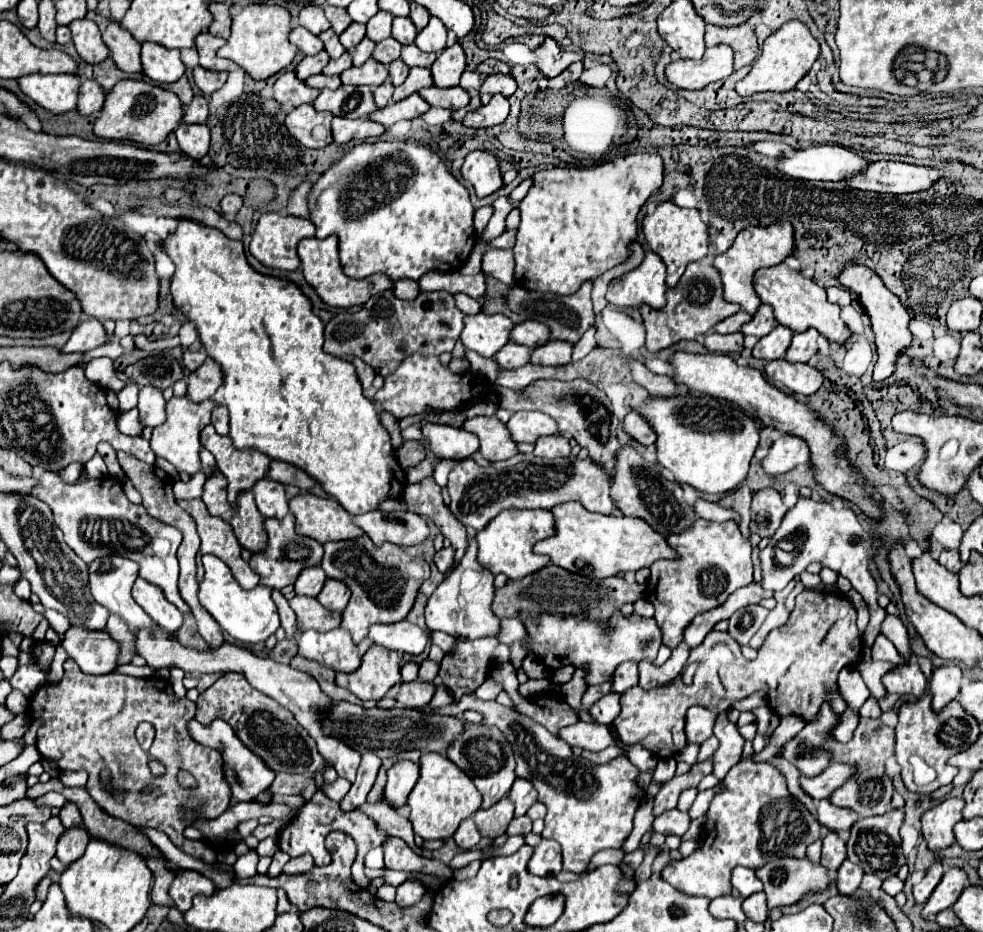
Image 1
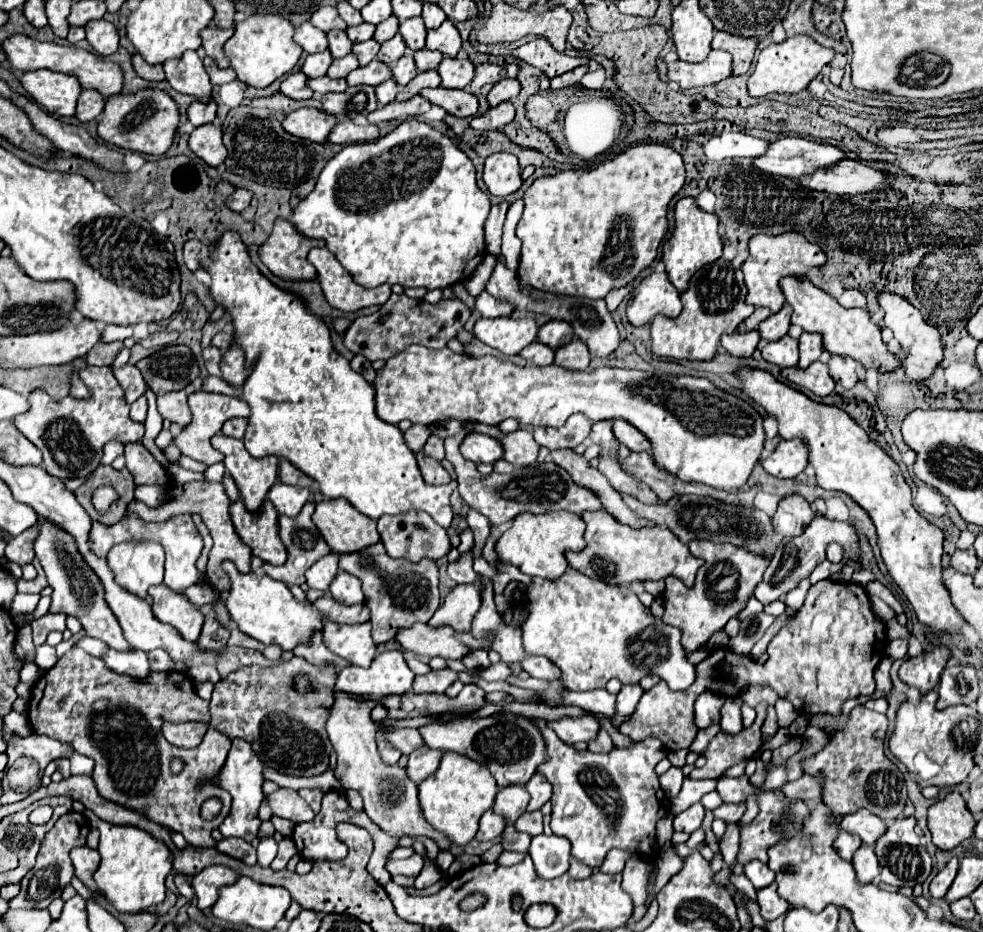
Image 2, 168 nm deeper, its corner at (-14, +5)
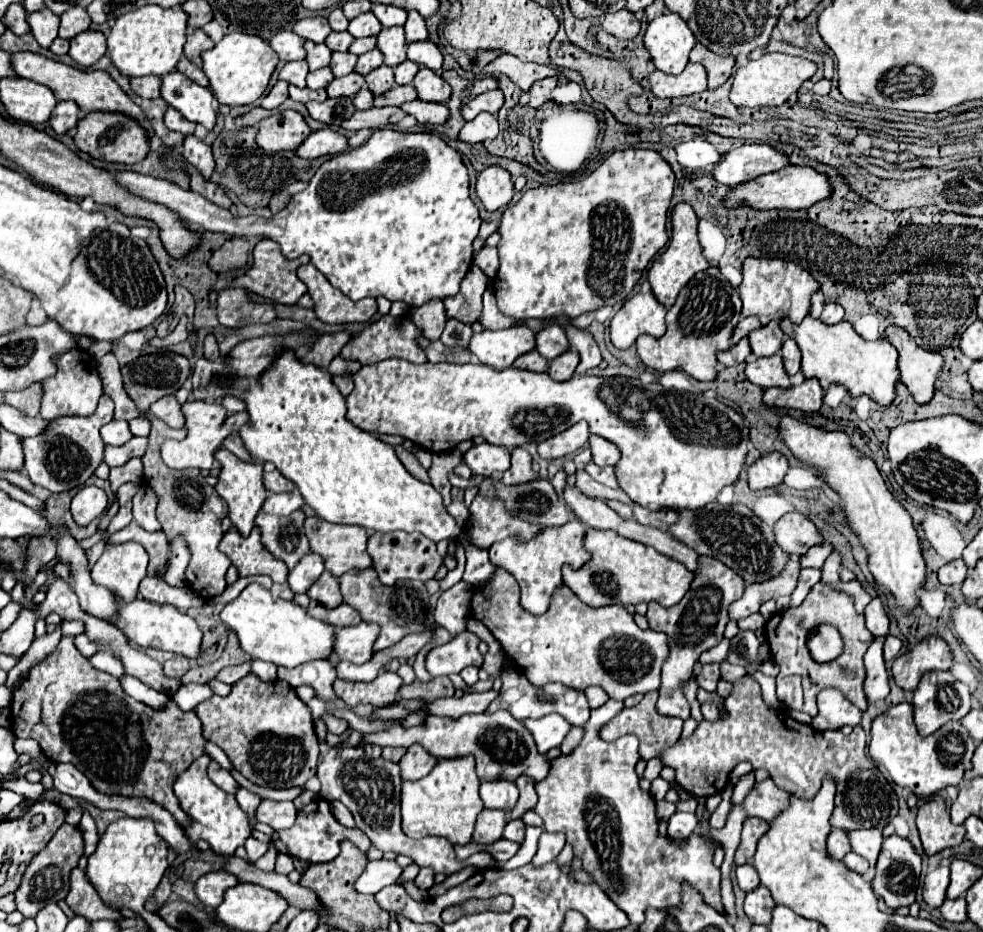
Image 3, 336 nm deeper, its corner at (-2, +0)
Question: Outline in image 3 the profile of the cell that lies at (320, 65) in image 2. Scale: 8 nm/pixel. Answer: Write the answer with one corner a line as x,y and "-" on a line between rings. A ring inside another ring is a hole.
299,60
299,62
287,62
283,66
283,70
279,72
279,78
281,80
287,80
289,84
295,84
295,86
305,86
305,76
309,72
309,66
305,60

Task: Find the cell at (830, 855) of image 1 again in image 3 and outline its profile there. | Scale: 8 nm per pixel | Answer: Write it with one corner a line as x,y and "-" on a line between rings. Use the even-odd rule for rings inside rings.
833,828
829,838
827,838
827,852
835,860
841,860
847,852
851,852
851,844
849,844
847,832
843,832
839,828

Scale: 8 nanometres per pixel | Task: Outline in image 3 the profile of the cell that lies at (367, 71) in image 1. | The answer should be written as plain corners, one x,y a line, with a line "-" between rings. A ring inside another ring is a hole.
351,72
347,76
341,76
341,78
335,78
329,86
327,86
327,94
329,98
337,98
337,96
355,96
361,86
365,84
365,78
357,72

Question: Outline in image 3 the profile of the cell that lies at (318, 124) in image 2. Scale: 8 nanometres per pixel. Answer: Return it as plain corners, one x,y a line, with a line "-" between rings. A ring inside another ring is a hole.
285,110
259,122
257,142
267,152
297,150
309,134
311,128
307,126
305,118
295,110

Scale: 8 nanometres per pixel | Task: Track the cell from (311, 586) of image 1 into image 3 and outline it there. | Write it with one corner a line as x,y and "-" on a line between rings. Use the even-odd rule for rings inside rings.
307,554
301,558
301,562
295,566
295,570
289,572
289,586
295,594
307,592
311,588
311,584
319,578
319,574
323,572
323,558
319,558
319,554

